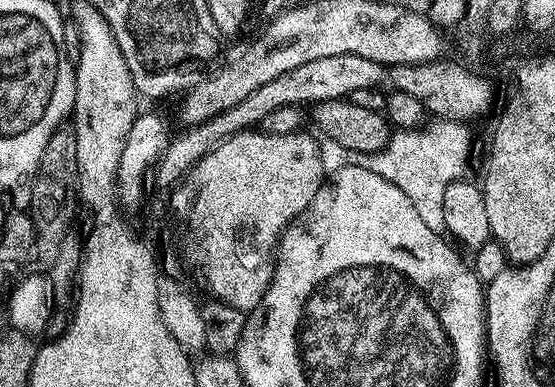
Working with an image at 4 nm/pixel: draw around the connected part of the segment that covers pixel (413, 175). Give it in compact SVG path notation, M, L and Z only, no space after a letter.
M434 121L425 129L417 131L395 130L390 142L383 151L375 155L365 155L344 149L336 145L336 141L326 139L320 146L320 157L323 159L323 169L327 176L332 176L342 167L363 167L384 181L392 181L408 201L412 201L412 209L420 213L424 225L428 229L442 233L444 225L444 189L456 181L453 171L462 163L466 150L470 147L470 131L462 121Z

